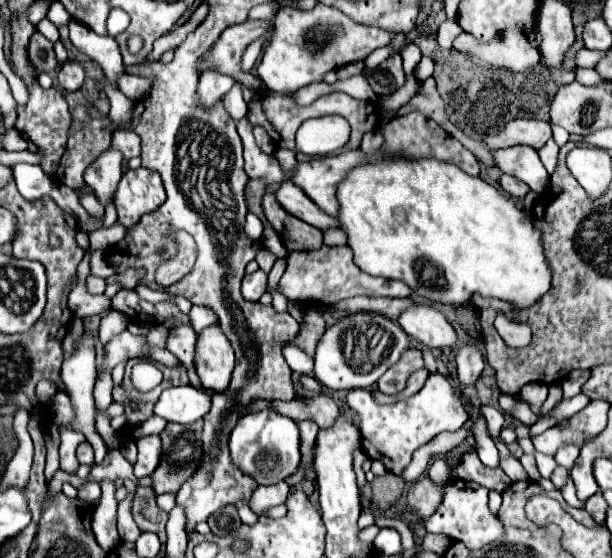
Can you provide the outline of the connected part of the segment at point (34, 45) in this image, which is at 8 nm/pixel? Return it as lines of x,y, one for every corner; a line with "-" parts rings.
34,31
28,41
28,59
36,71
54,71
58,65
52,51
52,43
40,31

